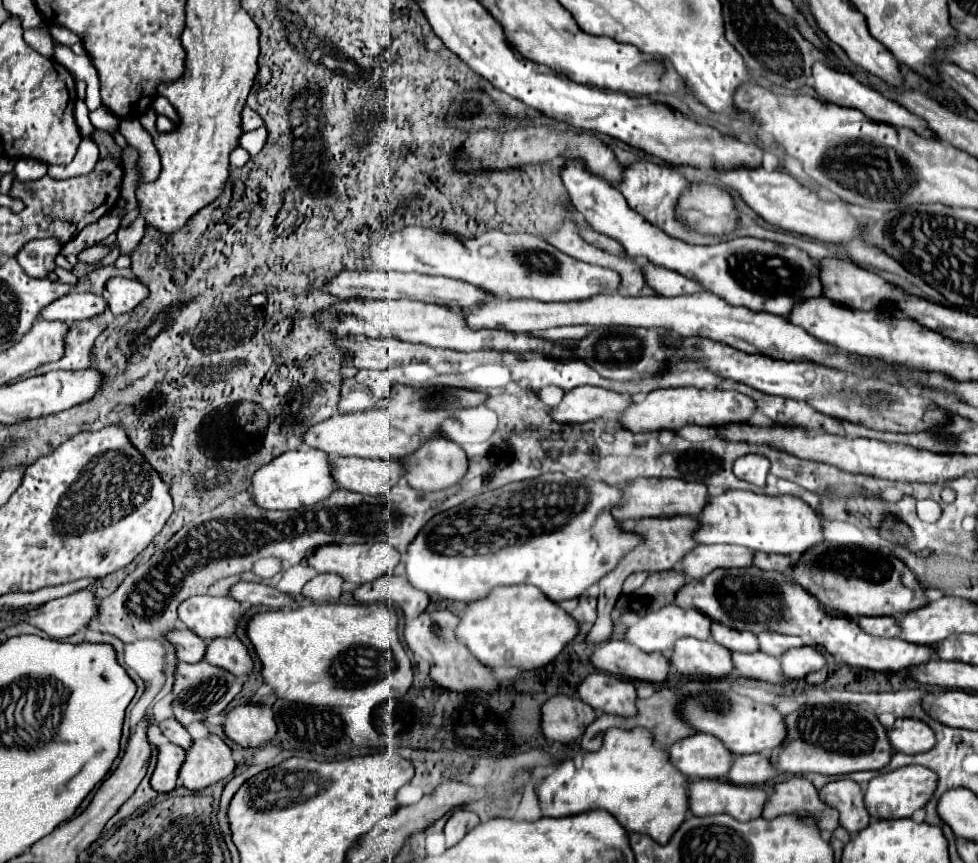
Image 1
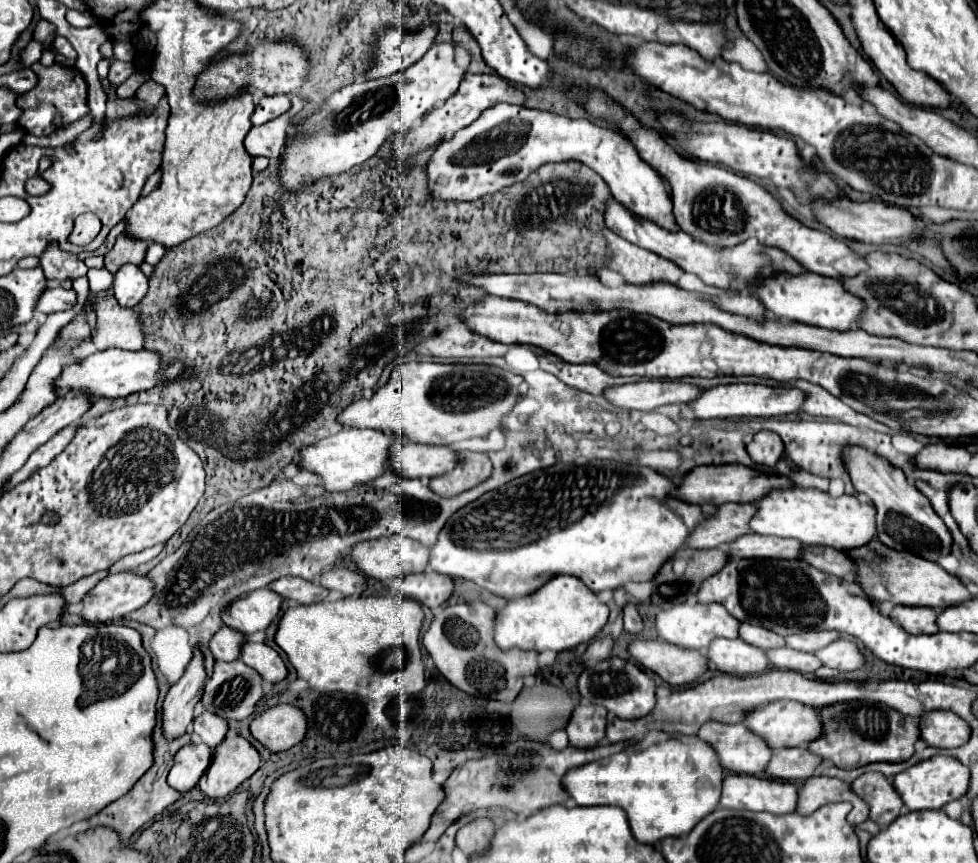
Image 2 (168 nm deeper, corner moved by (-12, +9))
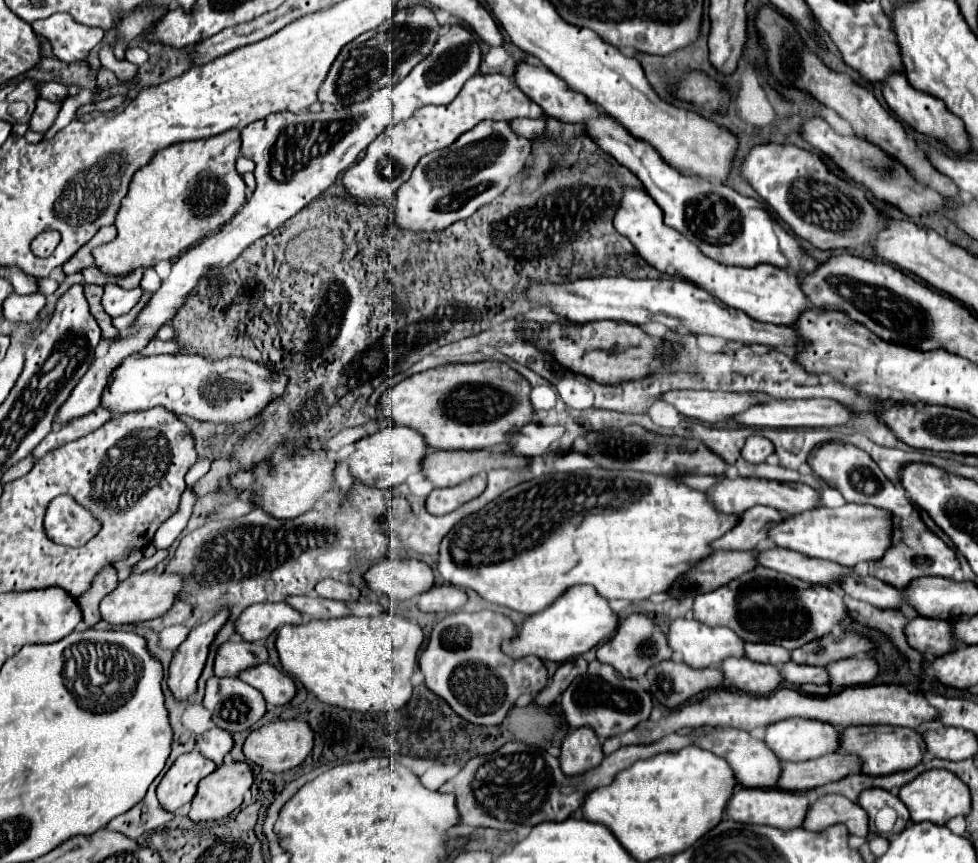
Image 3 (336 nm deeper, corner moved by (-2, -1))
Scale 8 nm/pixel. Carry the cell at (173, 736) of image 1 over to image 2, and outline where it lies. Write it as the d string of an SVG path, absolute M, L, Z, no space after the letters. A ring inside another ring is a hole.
M206 711L198 719L194 719L194 733L200 735L200 739L210 749L216 749L224 741L224 737L228 733L228 721Z

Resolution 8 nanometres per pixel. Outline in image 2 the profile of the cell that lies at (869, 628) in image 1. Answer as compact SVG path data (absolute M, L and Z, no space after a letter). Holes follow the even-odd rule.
M896 605L890 611L890 617L900 623L902 629L908 633L938 633L936 627L936 611L928 607L906 607L906 605Z

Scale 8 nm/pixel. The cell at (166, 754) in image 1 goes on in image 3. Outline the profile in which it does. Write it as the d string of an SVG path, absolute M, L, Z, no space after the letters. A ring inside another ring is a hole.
M198 751L180 755L158 785L160 805L166 811L178 811L182 805L192 801L198 781L210 775L214 769L216 765Z

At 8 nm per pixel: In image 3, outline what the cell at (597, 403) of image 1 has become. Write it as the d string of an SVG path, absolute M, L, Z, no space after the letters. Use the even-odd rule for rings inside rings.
M668 391L660 395L660 401L674 405L684 417L704 423L718 423L746 411L746 407L760 403L760 397L752 393L746 395L724 391Z

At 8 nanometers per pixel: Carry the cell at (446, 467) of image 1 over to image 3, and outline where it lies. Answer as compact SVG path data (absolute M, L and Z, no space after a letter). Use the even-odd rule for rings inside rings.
M474 475L474 479L466 479L466 483L460 483L456 487L448 489L434 489L426 499L426 509L432 515L446 515L466 501L478 497L486 489L486 479L480 475Z

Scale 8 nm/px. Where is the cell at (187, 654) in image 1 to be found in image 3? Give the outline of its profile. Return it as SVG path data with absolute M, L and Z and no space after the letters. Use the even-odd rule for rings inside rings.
M226 641L218 647L214 675L236 677L240 671L268 661L268 651L260 641Z

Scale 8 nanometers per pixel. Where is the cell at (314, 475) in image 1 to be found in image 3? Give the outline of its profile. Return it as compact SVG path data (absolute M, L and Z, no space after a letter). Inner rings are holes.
M390 425L370 437L362 437L360 441L354 443L354 453L348 455L346 459L342 459L340 463L344 463L350 471L350 475L370 487L378 487L378 489L392 489L400 483L406 481L406 477L410 473L418 473L420 471L420 461L422 457L428 453L428 447L422 439L420 433L416 433L410 427L402 427L402 425Z

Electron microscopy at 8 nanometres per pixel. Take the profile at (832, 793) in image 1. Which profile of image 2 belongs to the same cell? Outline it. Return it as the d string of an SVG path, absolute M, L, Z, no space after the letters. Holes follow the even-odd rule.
M864 773L854 783L852 789L870 805L870 819L880 827L890 825L904 811L904 803L890 779L882 773Z

